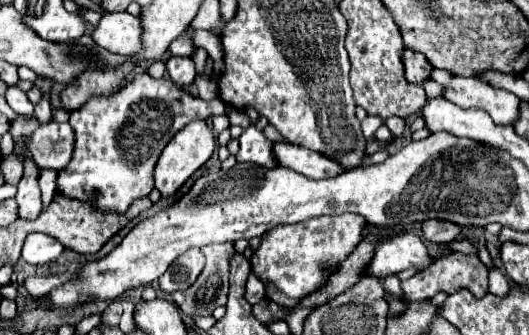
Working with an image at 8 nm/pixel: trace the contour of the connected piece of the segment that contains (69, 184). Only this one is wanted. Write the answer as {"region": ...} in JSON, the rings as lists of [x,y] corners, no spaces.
{"region":[[[138,73],[114,95],[92,97],[82,109],[70,113],[76,145],[72,161],[58,173],[56,191],[82,201],[92,199],[94,205],[106,213],[124,213],[132,201],[152,191],[152,169],[168,141],[186,123],[222,113],[224,103],[220,99],[202,101],[168,79]]]}

